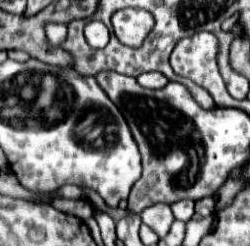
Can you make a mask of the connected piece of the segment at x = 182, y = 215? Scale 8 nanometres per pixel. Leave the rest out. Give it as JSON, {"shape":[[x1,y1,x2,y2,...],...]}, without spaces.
{"shape":[[178,200,174,202,174,216,176,220,184,220,188,222,194,214,194,200]]}

